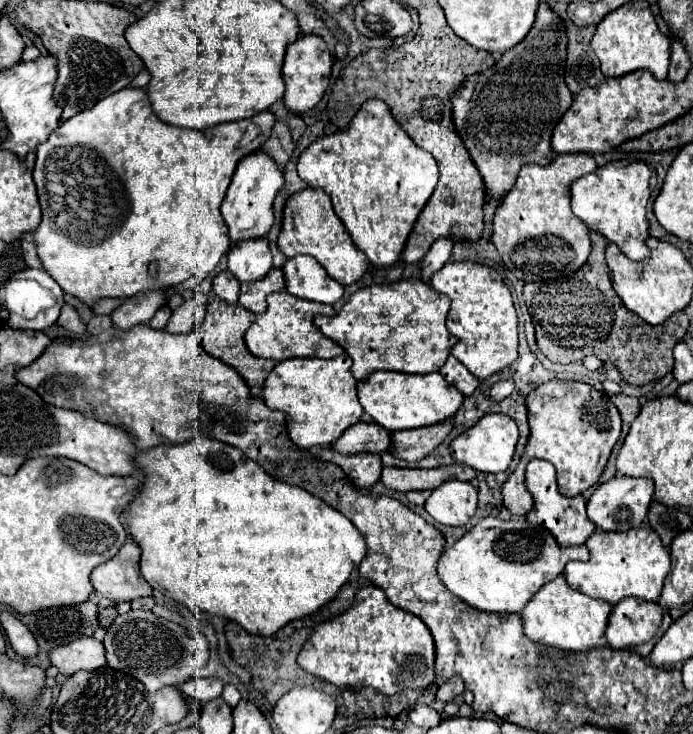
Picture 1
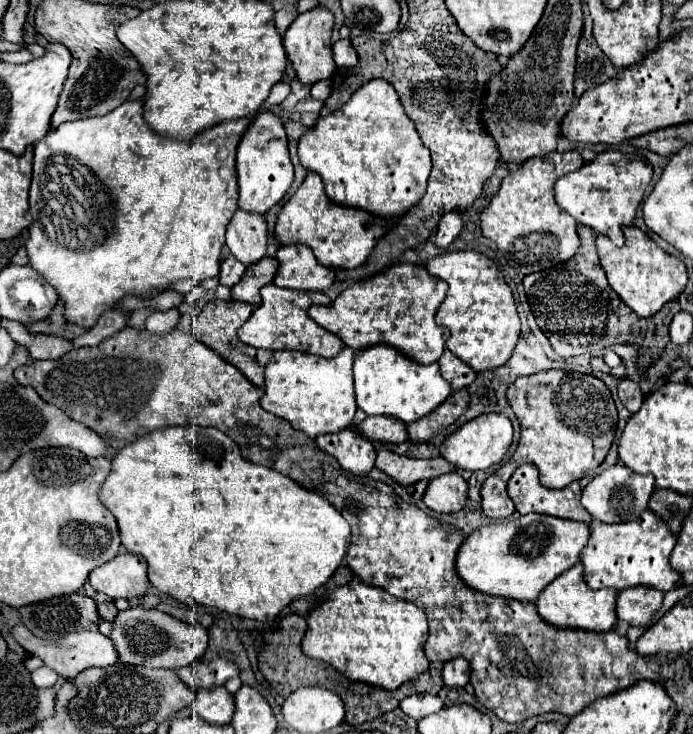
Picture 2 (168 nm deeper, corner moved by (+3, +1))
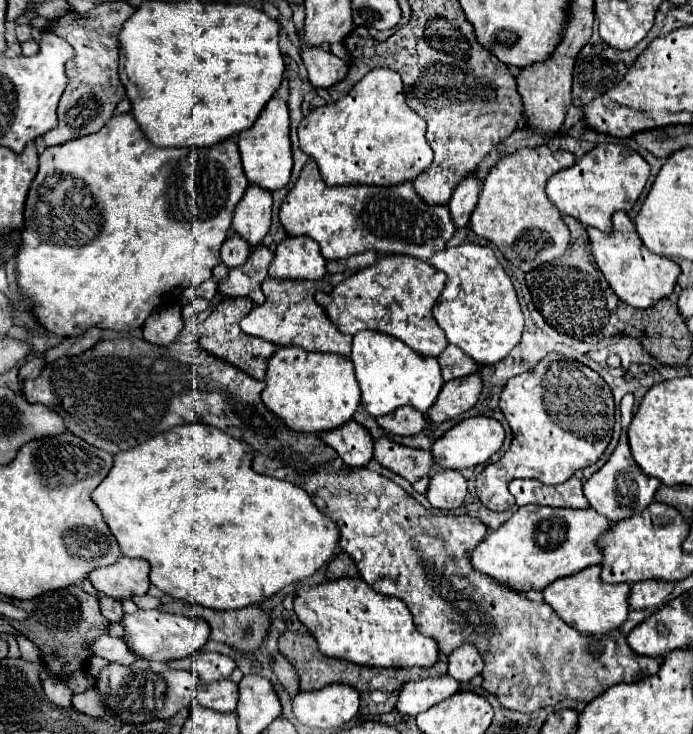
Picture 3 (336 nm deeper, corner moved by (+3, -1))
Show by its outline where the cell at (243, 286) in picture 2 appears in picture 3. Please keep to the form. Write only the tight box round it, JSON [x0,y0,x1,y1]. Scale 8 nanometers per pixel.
[218,245,272,303]

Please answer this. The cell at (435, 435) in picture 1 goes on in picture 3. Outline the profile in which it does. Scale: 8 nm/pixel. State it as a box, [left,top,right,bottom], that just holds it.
[426,373,482,423]

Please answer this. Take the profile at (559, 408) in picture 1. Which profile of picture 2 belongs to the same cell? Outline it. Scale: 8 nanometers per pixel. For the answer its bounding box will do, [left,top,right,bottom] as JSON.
[482,371,618,517]

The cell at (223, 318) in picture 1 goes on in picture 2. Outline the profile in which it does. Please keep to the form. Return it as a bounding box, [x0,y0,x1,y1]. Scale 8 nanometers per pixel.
[194,299,272,387]

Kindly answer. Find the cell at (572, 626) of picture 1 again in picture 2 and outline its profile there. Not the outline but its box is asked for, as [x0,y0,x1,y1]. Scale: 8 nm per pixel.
[536,565,616,631]

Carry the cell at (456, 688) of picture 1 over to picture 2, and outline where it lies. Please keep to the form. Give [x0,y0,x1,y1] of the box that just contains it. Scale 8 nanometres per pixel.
[442,659,470,689]

